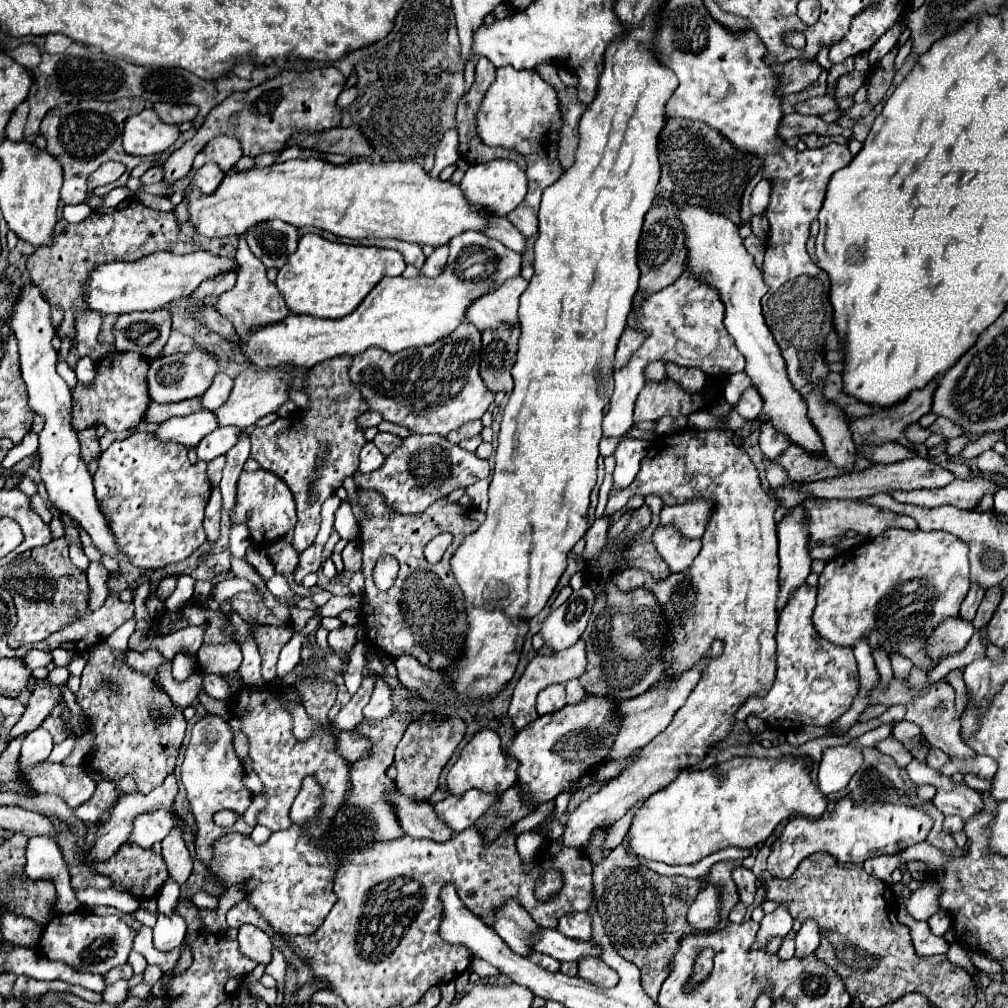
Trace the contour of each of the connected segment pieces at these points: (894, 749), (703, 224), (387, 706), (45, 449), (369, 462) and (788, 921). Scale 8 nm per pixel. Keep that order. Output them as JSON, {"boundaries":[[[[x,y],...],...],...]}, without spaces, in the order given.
{"boundaries":[[[[890,737],[890,739],[882,741],[882,743],[878,743],[876,749],[882,751],[882,753],[886,753],[886,755],[890,755],[890,757],[896,761],[898,767],[906,767],[906,765],[912,761],[912,755],[910,755],[910,753],[902,747],[902,743],[896,741],[894,737]]],[[[688,203],[680,205],[680,221],[686,227],[686,243],[688,243],[688,261],[686,265],[694,271],[694,277],[700,277],[706,285],[714,285],[718,289],[722,303],[726,305],[726,331],[734,337],[738,351],[746,359],[746,375],[752,379],[754,387],[762,397],[762,415],[758,417],[762,423],[770,423],[782,435],[790,439],[790,443],[804,447],[804,451],[812,455],[824,455],[822,439],[810,419],[806,417],[806,401],[802,395],[790,385],[786,363],[774,341],[768,325],[764,323],[760,299],[768,293],[768,285],[762,279],[760,269],[754,265],[752,255],[744,249],[742,239],[738,235],[738,227],[722,217],[704,211],[702,207],[692,207]]],[[[376,677],[376,689],[372,693],[370,703],[364,707],[364,719],[384,719],[392,713],[394,705],[392,705],[392,691],[390,687],[382,681],[382,677]]],[[[32,283],[22,289],[20,299],[14,305],[14,313],[8,321],[12,331],[16,333],[18,347],[20,347],[20,369],[22,377],[28,385],[28,395],[30,395],[30,407],[34,413],[42,415],[46,419],[46,425],[40,433],[40,475],[42,481],[48,489],[50,501],[62,511],[68,513],[72,519],[76,519],[82,529],[90,535],[92,545],[102,553],[108,555],[116,561],[128,561],[128,557],[120,551],[116,545],[116,539],[110,531],[110,525],[100,511],[96,497],[94,497],[94,487],[92,487],[92,475],[88,473],[86,463],[80,457],[80,443],[76,433],[72,431],[70,425],[70,413],[72,413],[72,397],[70,397],[70,387],[66,381],[56,373],[56,351],[52,349],[52,337],[54,327],[50,323],[50,303],[42,297],[40,289],[34,287]]],[[[368,441],[360,453],[360,465],[358,465],[356,473],[372,473],[384,465],[384,459],[386,459],[386,455],[382,455],[378,451],[378,447],[372,441]]],[[[776,907],[776,911],[764,915],[760,929],[756,933],[754,949],[764,949],[772,937],[784,937],[792,929],[792,917],[786,907]]]]}

